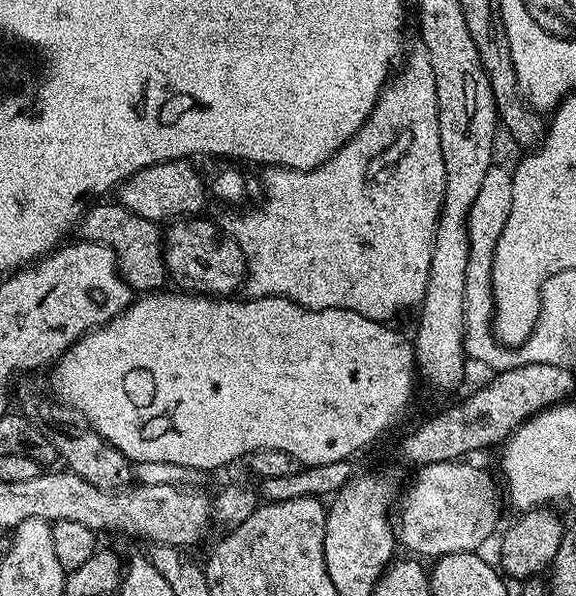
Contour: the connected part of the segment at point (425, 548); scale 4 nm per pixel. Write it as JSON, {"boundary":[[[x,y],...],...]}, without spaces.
{"boundary":[[[448,460],[447,462],[435,462],[434,464],[422,464],[416,469],[417,472],[413,476],[413,481],[409,484],[409,489],[404,492],[399,500],[399,508],[401,504],[401,517],[396,517],[395,520],[395,536],[401,544],[406,548],[406,553],[412,554],[417,558],[426,558],[425,556],[433,556],[432,558],[440,558],[446,556],[447,554],[463,554],[464,552],[477,552],[481,550],[481,547],[489,540],[489,535],[497,528],[497,519],[501,516],[501,504],[497,501],[497,492],[499,496],[499,484],[492,480],[487,473],[481,468],[476,468],[475,465],[469,464],[473,462],[462,462],[461,460]]]}

